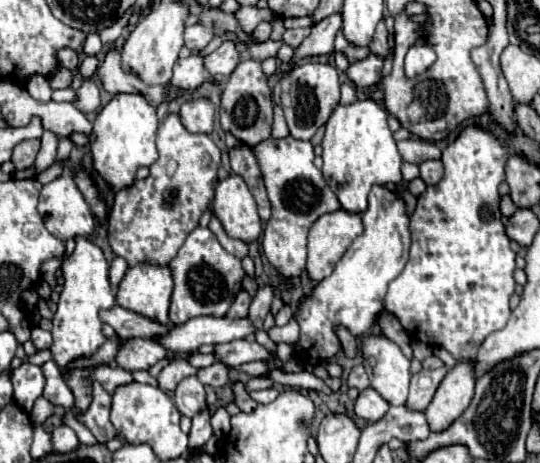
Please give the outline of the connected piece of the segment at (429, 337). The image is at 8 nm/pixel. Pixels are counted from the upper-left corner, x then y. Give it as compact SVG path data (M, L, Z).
M463 126L459 130L459 134L455 136L453 142L447 144L447 148L443 150L441 154L441 160L443 160L443 166L445 166L445 174L443 178L439 180L439 184L433 184L433 186L427 186L427 190L417 198L417 206L415 206L415 212L411 216L411 238L413 238L413 244L411 244L411 256L409 256L409 262L407 266L403 268L403 272L389 284L385 296L383 296L383 308L385 312L393 314L401 326L405 328L407 336L411 340L419 340L419 342L425 342L429 346L437 344L437 346L443 346L445 350L449 350L455 360L469 360L469 358L475 358L477 356L477 350L479 346L483 344L483 340L495 332L495 330L501 330L509 316L511 316L511 310L509 310L509 298L513 296L515 292L515 280L513 280L513 270L515 270L515 252L511 250L509 246L509 238L505 234L505 226L501 222L501 210L499 210L499 200L501 200L501 194L499 194L499 184L505 182L505 164L507 164L507 158L509 158L509 146L503 138L495 136L495 132L491 130L483 130L481 126Z

